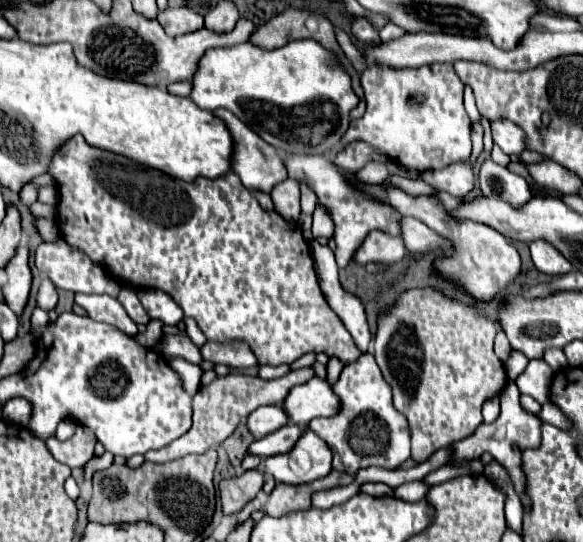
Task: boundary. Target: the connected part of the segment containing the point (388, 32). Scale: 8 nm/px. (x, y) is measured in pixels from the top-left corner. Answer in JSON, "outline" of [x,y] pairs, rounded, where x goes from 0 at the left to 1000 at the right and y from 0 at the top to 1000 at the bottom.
{"outline":[[[660,44],[657,52],[654,52],[654,74],[657,77],[666,77],[669,74],[684,70],[695,63],[695,55],[686,52],[684,48],[678,48],[678,44]]]}

